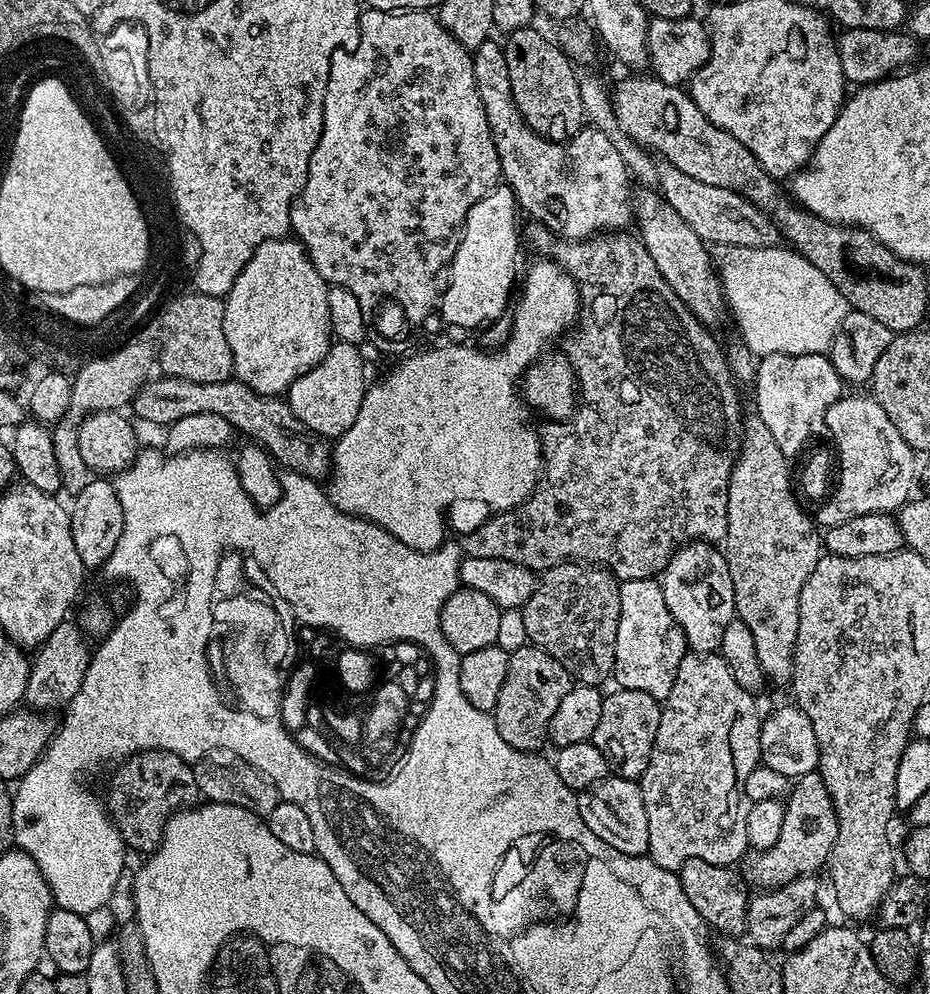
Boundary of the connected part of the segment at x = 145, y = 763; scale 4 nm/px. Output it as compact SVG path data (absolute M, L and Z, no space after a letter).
M137 752L119 765L120 773L112 780L106 795L106 807L113 824L119 828L125 845L136 852L151 854L160 844L168 818L180 809L191 808L201 799L200 787L194 778L194 767L189 761L178 758L178 754L169 752Z

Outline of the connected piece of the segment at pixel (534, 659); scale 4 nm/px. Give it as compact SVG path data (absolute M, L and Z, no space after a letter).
M529 646L511 653L508 658L506 682L498 693L494 719L498 734L510 742L510 746L524 752L535 753L548 740L548 727L555 711L562 706L562 698L574 687L572 675L564 669L562 662L550 658L546 650Z

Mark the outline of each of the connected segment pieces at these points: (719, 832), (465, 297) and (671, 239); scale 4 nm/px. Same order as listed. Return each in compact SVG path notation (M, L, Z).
M687 651L682 658L682 666L678 666L678 674L674 678L674 686L670 686L670 694L663 700L660 710L660 725L654 742L654 750L650 754L650 762L646 770L640 775L639 785L642 790L642 798L646 806L646 822L650 826L650 838L648 839L647 857L653 860L665 873L679 873L680 867L690 858L702 858L702 862L711 864L735 865L735 860L743 861L749 851L748 839L746 838L746 818L750 801L744 794L744 783L750 778L750 770L754 770L761 763L760 758L760 722L762 712L756 709L757 697L748 692L738 682L732 673L732 667L725 662L719 654L706 652Z
M505 184L497 185L497 188L486 196L484 199L480 199L479 202L475 203L471 207L470 214L467 215L467 222L464 228L463 238L460 240L459 248L455 252L455 258L452 260L448 268L448 286L440 296L440 314L443 314L445 320L451 327L462 328L465 330L471 330L471 328L478 328L484 325L486 322L492 322L496 318L500 317L502 312L505 310L508 300L510 298L510 292L514 284L514 280L518 278L518 272L516 276L516 266L518 264L518 214L520 215L520 208L516 196L513 194L512 189Z
M644 190L634 204L634 220L640 223L638 239L646 246L650 258L654 258L654 266L662 270L662 278L670 282L670 290L682 298L682 302L697 316L709 330L716 327L726 318L726 301L724 287L720 284L720 274L714 263L713 253L709 245L704 243L686 222L678 216L678 210L670 206L663 195L656 190Z

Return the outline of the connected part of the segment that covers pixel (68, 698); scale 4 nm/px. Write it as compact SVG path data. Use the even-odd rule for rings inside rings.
M72 623L60 624L54 630L54 634L50 634L50 638L46 638L43 644L39 645L35 653L36 660L34 656L28 669L28 681L24 691L23 703L29 709L48 714L51 713L51 708L63 709L71 704L73 698L79 694L88 669L90 647L88 648L87 642L84 641L86 636L81 625Z

